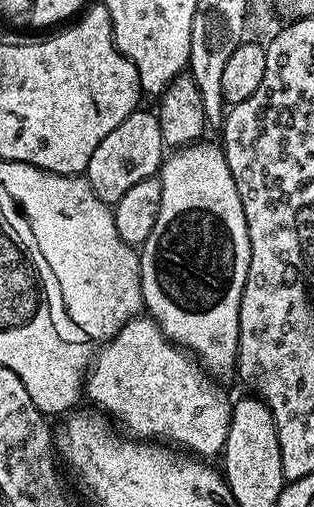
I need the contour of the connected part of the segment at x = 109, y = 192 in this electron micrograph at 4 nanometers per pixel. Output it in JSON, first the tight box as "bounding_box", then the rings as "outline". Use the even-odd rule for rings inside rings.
{"bounding_box":[84,110,167,205],"outline":[[[138,110],[132,112],[99,146],[95,146],[95,154],[91,154],[91,162],[85,167],[84,175],[87,177],[91,190],[102,202],[114,205],[131,190],[131,186],[137,185],[144,180],[154,179],[158,175],[166,155],[167,145],[159,134],[159,122],[152,111]]]}

